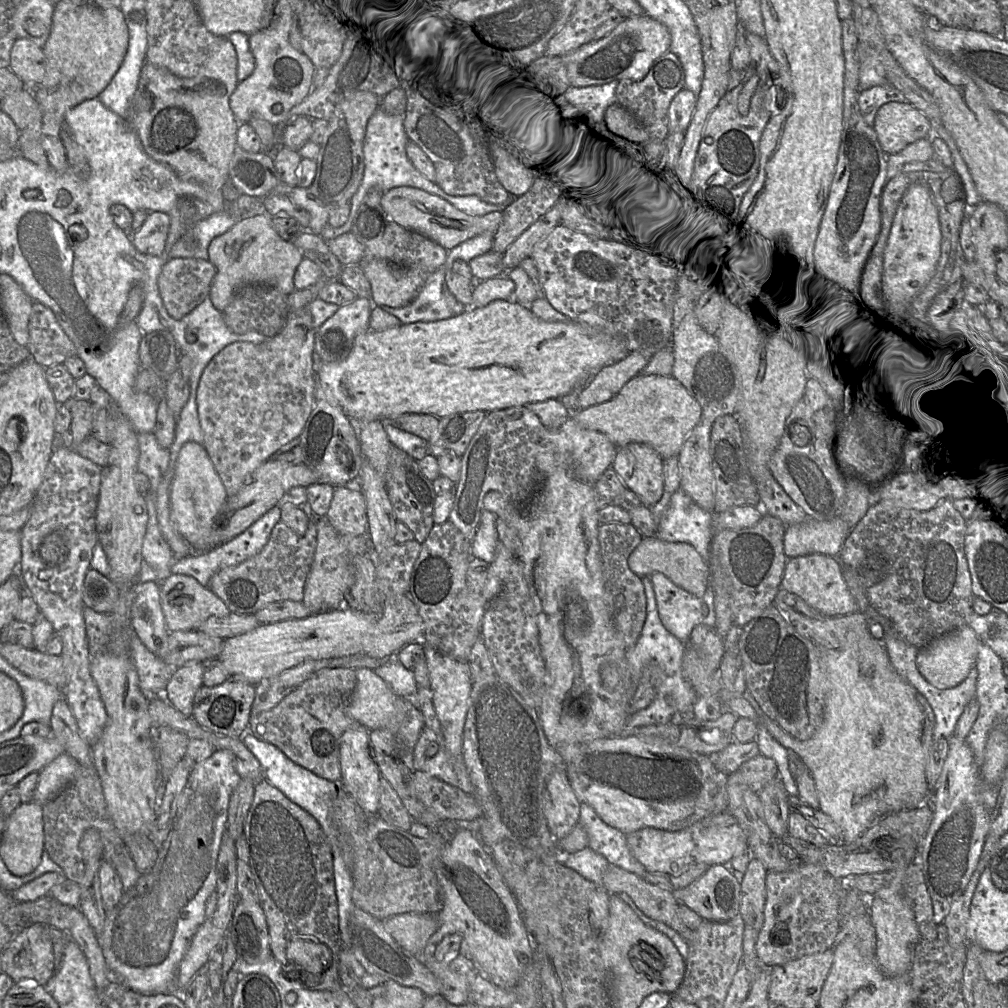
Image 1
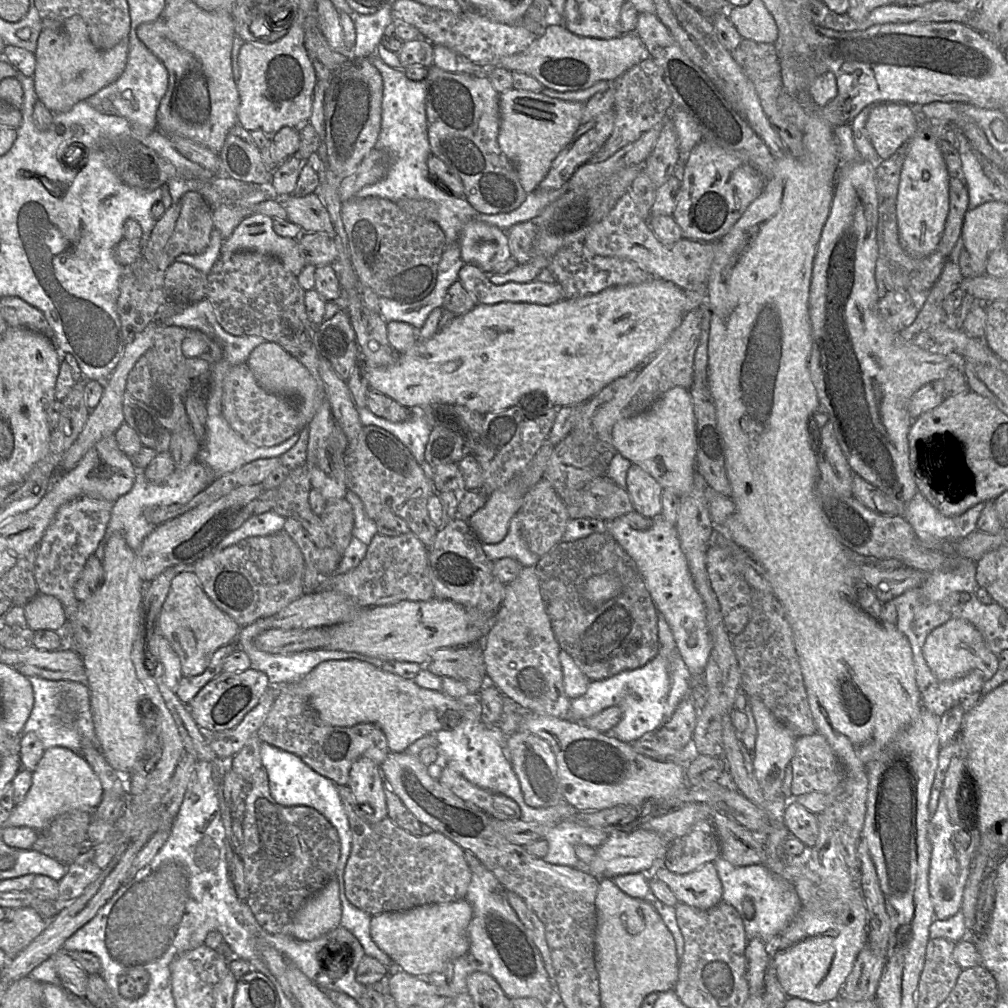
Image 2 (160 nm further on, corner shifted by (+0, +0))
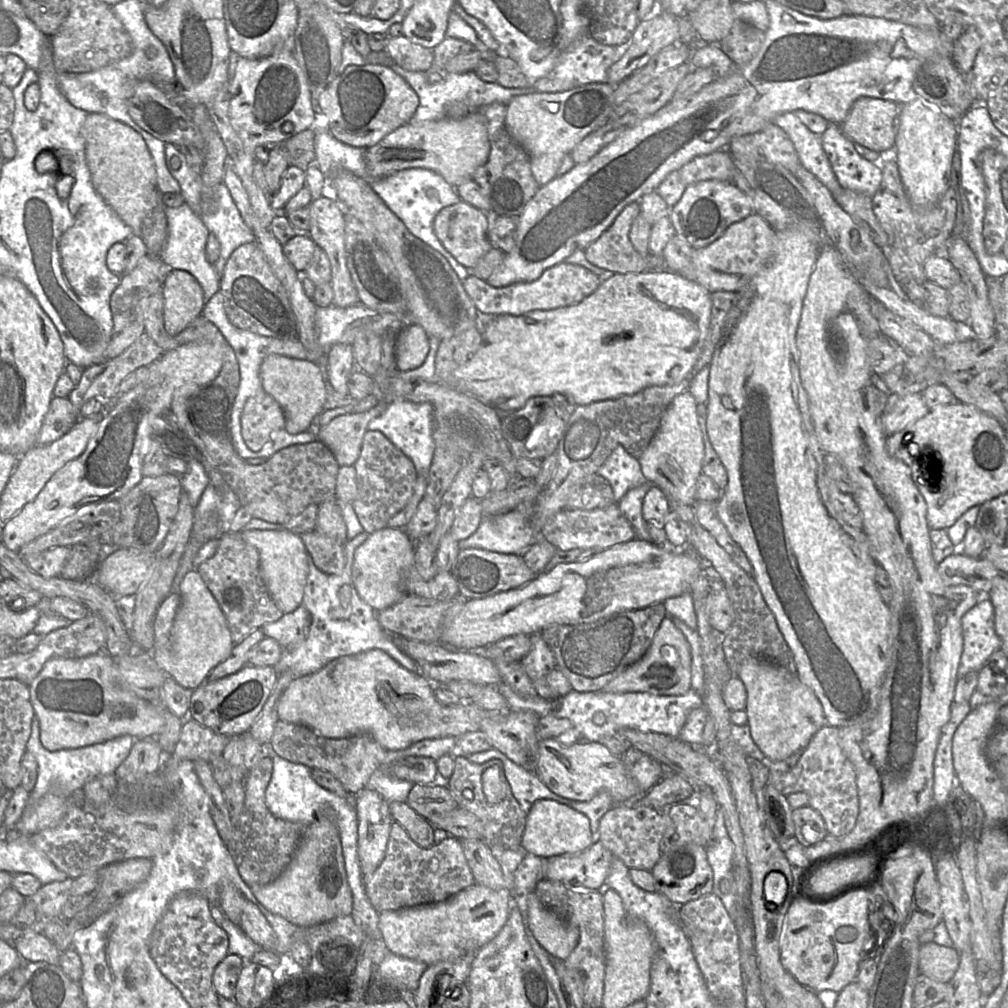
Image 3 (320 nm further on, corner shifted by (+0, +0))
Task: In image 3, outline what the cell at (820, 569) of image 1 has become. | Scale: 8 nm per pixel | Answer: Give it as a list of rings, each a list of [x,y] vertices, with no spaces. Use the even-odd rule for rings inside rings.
[[[953,554],[937,564],[937,570],[947,586],[965,585],[979,595],[988,595],[994,581],[1005,576],[990,561]]]

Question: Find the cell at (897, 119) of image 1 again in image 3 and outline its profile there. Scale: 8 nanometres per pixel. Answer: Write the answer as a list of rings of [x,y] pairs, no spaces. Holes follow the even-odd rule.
[[[861,97],[839,125],[855,144],[889,157],[895,150],[900,107],[890,100]]]

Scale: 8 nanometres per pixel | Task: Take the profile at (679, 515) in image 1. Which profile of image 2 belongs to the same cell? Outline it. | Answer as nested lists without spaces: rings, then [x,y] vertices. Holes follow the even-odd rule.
[[[662,514],[652,518],[649,529],[639,531],[623,521],[622,516],[610,520],[606,530],[628,554],[632,564],[643,579],[652,600],[667,624],[691,675],[703,675],[712,648],[712,639],[706,620],[706,607],[688,569],[676,524],[664,519]]]

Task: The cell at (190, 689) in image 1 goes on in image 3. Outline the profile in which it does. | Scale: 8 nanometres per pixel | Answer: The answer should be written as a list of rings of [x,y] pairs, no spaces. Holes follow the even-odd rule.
[[[261,628],[253,630],[240,643],[234,644],[229,656],[219,663],[209,674],[207,680],[215,681],[231,675],[248,665],[248,654],[265,635]]]

